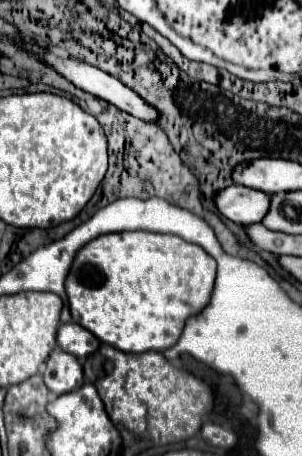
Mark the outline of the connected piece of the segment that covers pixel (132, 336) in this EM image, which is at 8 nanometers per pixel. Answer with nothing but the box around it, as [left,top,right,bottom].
[66,231,216,353]

